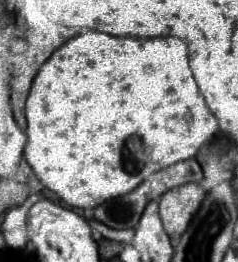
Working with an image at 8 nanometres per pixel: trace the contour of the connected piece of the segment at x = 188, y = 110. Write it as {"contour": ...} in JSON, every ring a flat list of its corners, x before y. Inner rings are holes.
{"contour":[[85,27,75,31,77,37,61,45,33,79,25,105,27,145,23,157,35,177,57,193,61,201,87,209,127,195,159,169,195,157,199,147,217,133,219,123,191,75,187,43,183,39,113,37]]}

